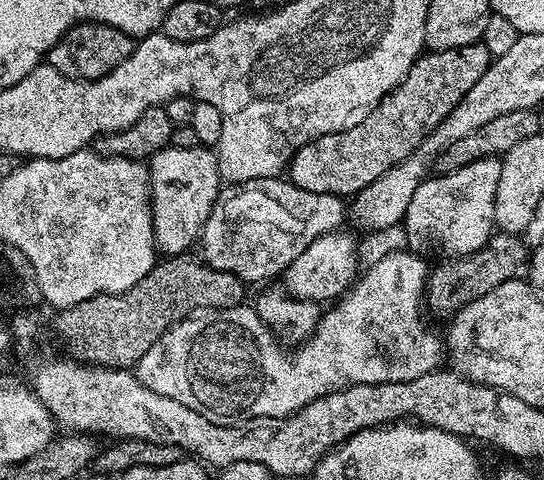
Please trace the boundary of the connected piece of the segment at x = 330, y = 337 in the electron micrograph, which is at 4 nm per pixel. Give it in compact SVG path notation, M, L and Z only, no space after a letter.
M410 251L395 252L385 255L383 259L372 264L362 276L354 282L353 288L338 303L332 304L331 309L322 314L319 325L313 331L313 335L302 345L298 346L294 352L288 351L281 344L278 337L272 333L264 321L255 314L254 308L250 304L244 303L232 309L212 309L202 315L192 315L186 321L180 321L178 325L172 325L145 351L145 355L139 360L137 366L137 376L149 391L157 391L157 395L165 395L169 399L177 399L177 403L185 403L185 407L193 407L197 415L205 415L205 419L212 421L214 425L234 425L240 421L248 421L254 417L289 417L293 413L300 413L309 403L321 399L330 393L336 393L342 389L347 389L350 385L376 385L377 383L401 383L409 379L417 379L421 375L431 373L434 369L440 368L445 361L445 341L427 326L427 321L423 318L425 314L425 290L427 288L427 275L429 265L426 265L424 258L420 254Z

